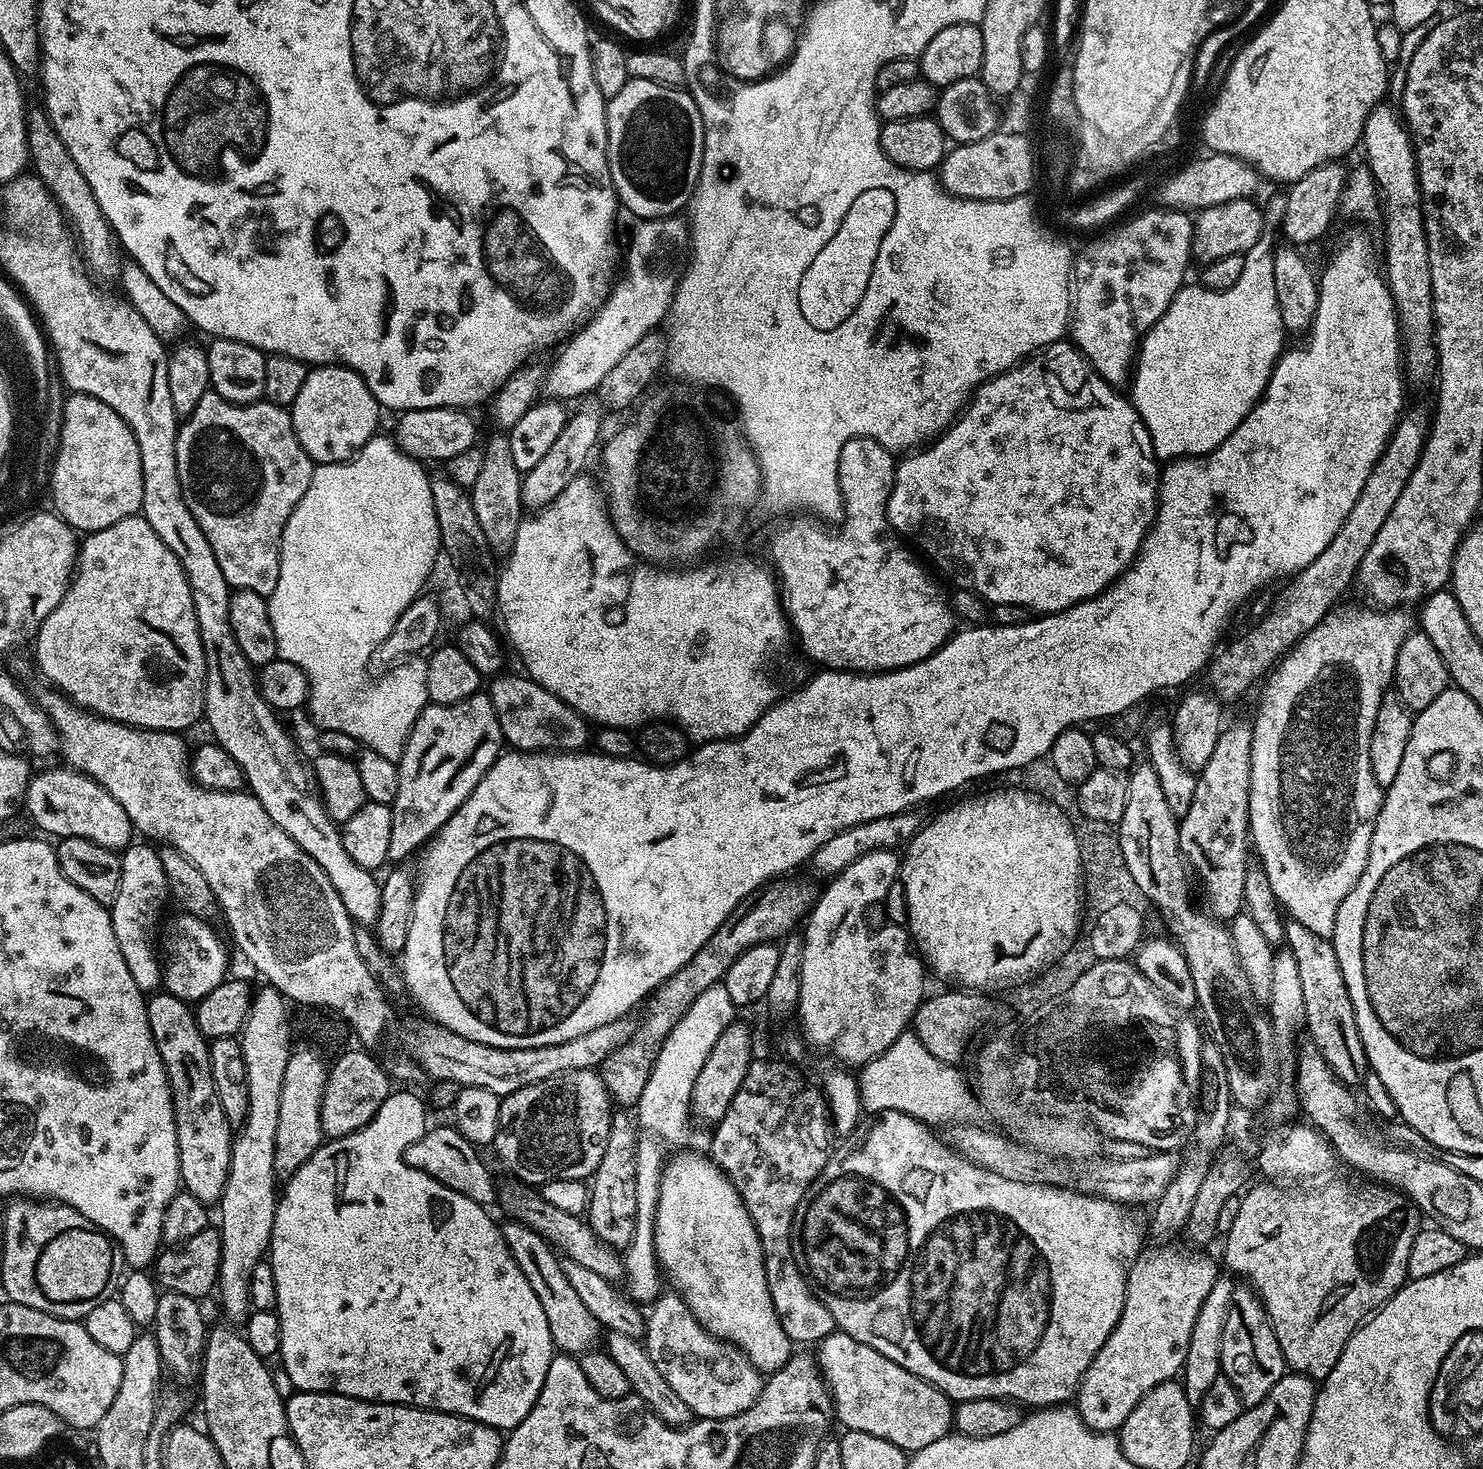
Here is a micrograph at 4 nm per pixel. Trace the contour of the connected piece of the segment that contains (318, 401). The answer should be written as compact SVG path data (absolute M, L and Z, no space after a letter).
M311 378L310 382L306 382L306 386L302 386L302 390L298 390L298 398L294 398L290 411L292 429L296 431L298 442L317 465L339 464L352 459L363 448L364 443L376 434L376 424L378 428L382 420L382 409L368 388L362 396L312 396Z

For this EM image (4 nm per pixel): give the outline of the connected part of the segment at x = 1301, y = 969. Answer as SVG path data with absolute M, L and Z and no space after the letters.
M1288 922L1284 925L1284 937L1287 949L1296 958L1298 982L1302 982L1302 1002L1304 1003L1303 1023L1308 1023L1308 1032L1316 1043L1319 1059L1323 1060L1332 1070L1332 1074L1349 1086L1360 1084L1366 1071L1366 1057L1362 1038L1358 1034L1358 1022L1354 1018L1354 1006L1344 985L1342 972L1336 962L1331 939L1315 936L1313 929L1301 922Z

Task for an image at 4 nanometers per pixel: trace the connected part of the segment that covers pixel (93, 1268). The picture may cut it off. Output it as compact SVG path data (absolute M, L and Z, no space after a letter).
M85 1226L81 1232L68 1232L68 1236L60 1236L60 1240L52 1240L48 1252L44 1252L44 1260L40 1260L40 1284L44 1284L44 1292L56 1296L56 1300L80 1300L80 1296L100 1292L104 1276L114 1276L114 1269L108 1265L108 1256L113 1251L113 1241L92 1226Z

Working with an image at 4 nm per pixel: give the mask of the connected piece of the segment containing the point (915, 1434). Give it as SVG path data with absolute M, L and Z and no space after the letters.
M843 1330L835 1331L821 1342L818 1363L845 1429L886 1438L901 1450L924 1448L953 1431L954 1404L942 1389L898 1366L871 1344L856 1340Z

